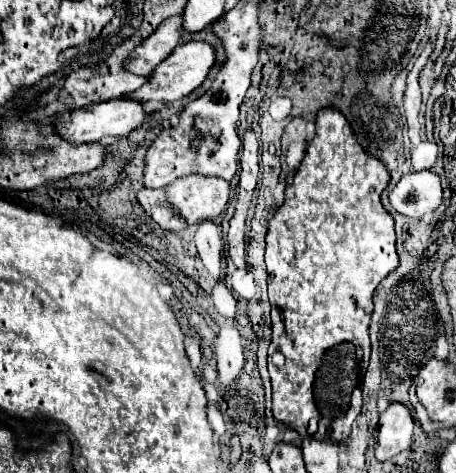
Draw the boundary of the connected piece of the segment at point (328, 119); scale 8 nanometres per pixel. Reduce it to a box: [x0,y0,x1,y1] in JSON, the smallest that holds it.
[266,111,398,443]

